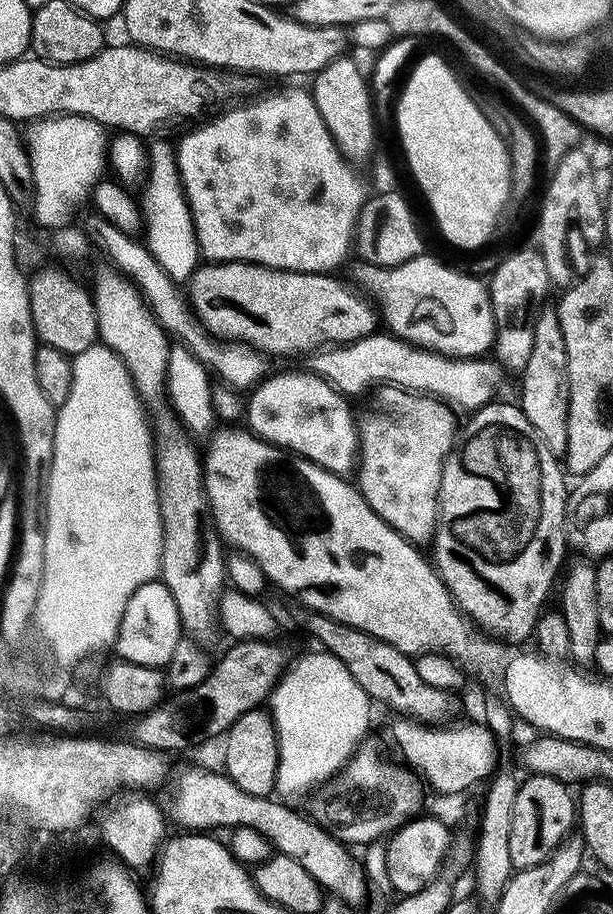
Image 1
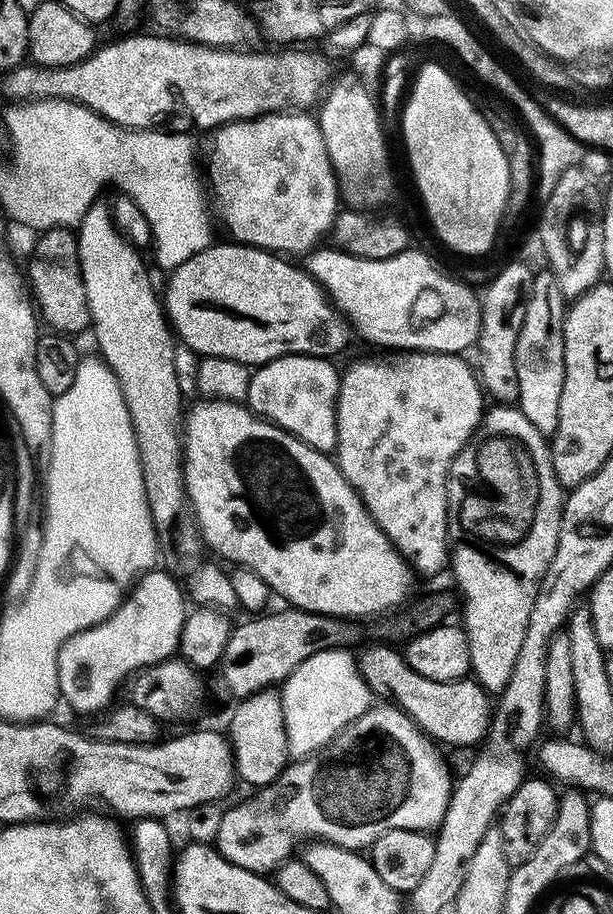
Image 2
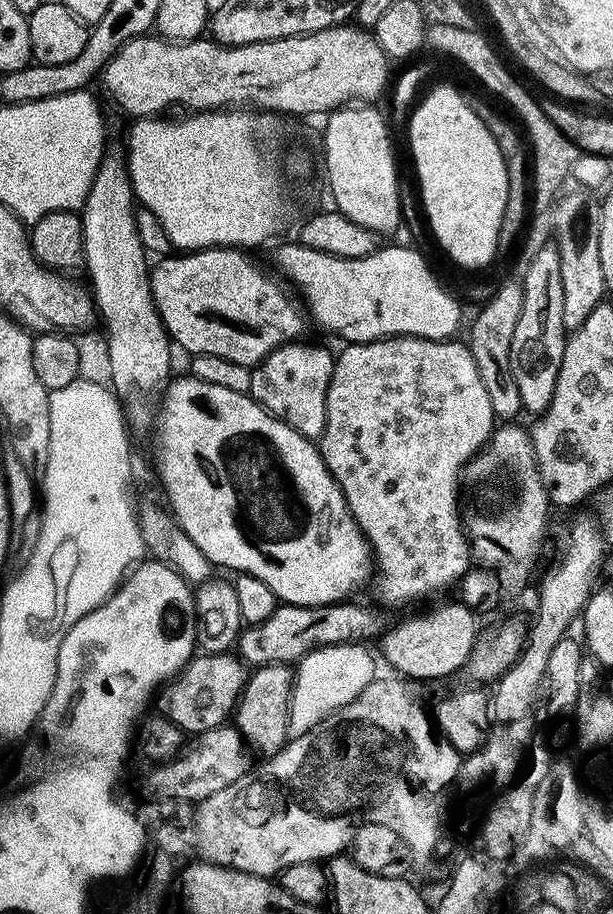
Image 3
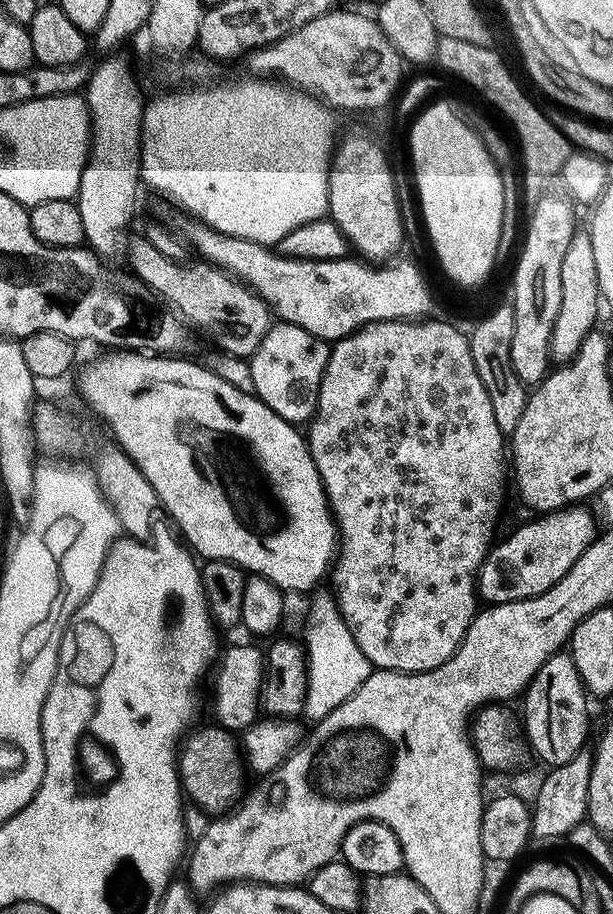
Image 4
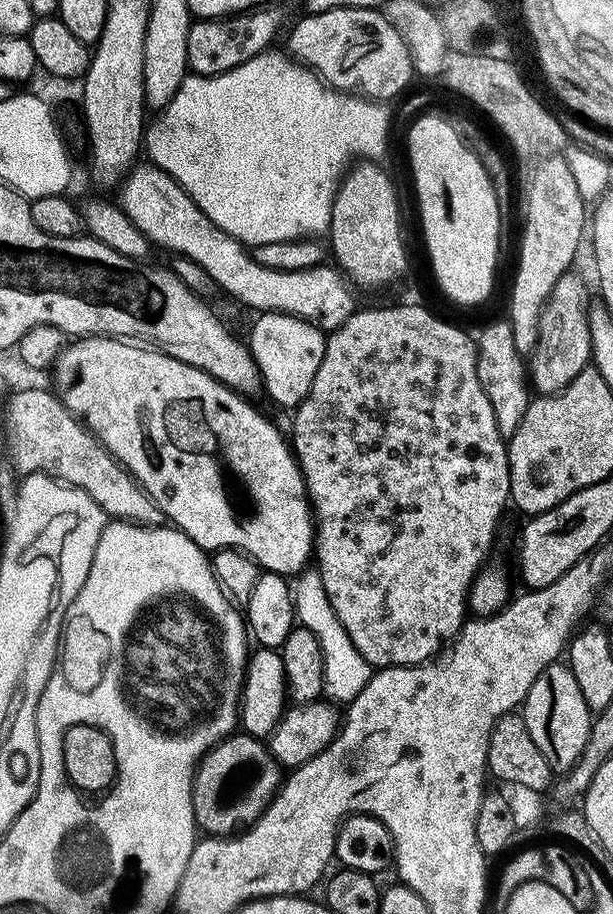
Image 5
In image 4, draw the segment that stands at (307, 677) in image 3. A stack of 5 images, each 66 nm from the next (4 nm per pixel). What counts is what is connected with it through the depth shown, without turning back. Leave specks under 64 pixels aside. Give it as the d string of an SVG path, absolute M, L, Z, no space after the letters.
M335 599L316 600L311 604L304 644L308 654L308 690L304 712L315 722L350 698L369 676L372 667L354 642Z

